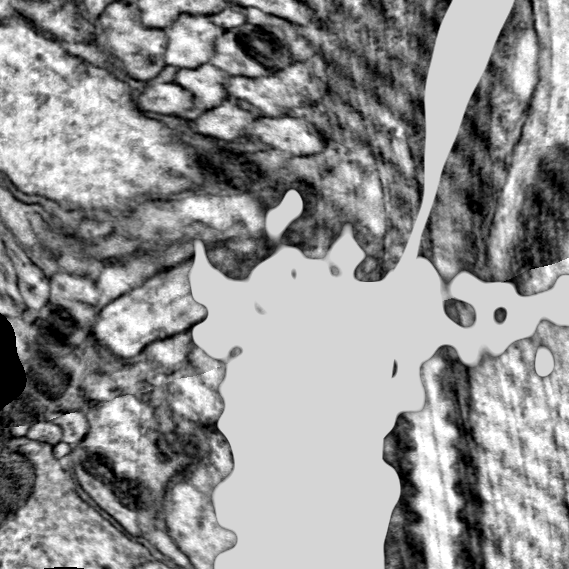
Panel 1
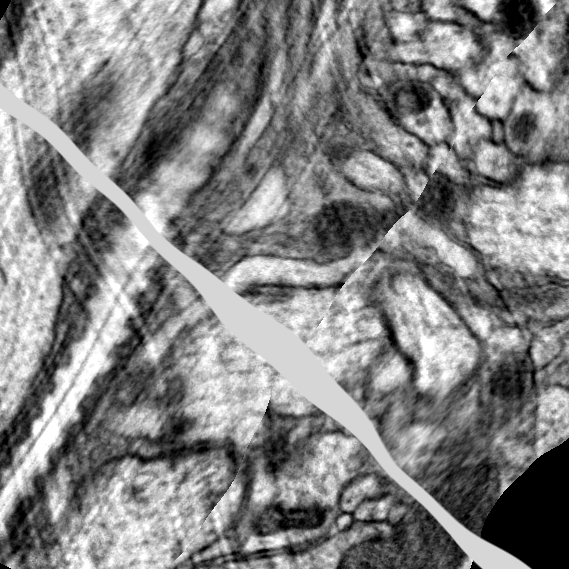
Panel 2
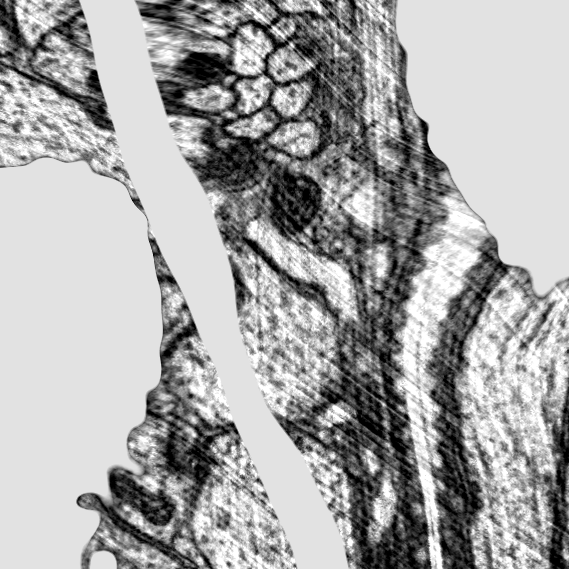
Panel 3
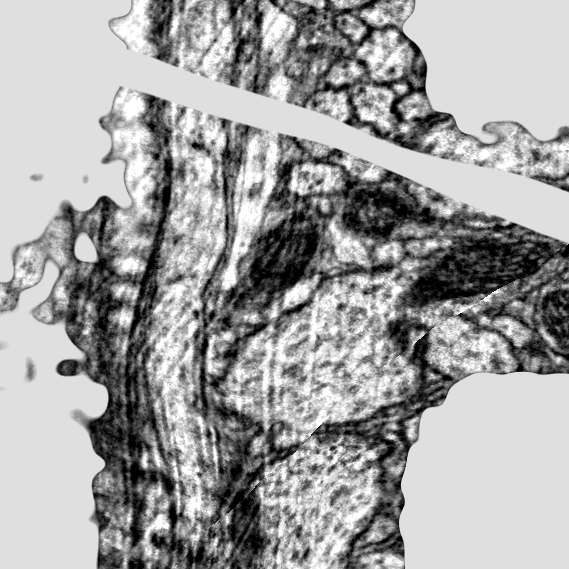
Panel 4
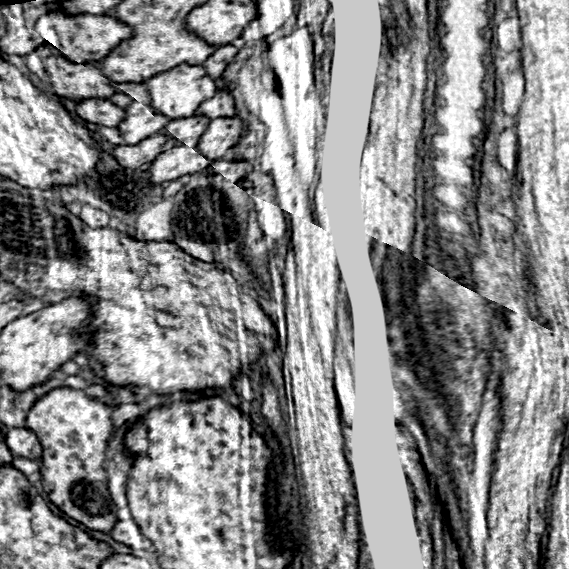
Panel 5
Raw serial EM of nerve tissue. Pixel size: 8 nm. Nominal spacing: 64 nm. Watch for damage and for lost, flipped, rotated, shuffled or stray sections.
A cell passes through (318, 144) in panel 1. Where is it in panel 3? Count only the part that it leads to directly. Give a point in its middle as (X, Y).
(303, 140)

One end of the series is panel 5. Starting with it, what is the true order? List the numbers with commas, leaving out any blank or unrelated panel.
5, 4, 3, 2, 1

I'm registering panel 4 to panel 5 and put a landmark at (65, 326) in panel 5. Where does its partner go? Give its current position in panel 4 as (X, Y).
(453, 343)

